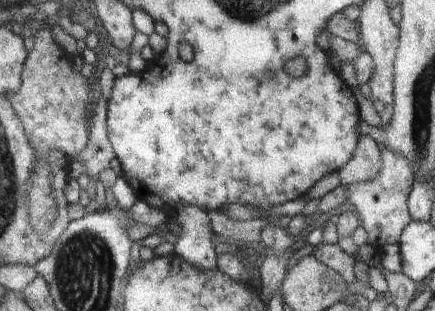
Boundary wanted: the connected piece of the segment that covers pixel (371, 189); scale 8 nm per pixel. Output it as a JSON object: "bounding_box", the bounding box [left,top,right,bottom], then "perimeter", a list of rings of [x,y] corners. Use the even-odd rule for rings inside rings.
{"bounding_box":[346,148,415,252],"perimeter":[[[383,148],[379,152],[381,166],[378,175],[370,181],[349,185],[346,202],[353,205],[361,218],[361,226],[368,234],[366,244],[381,252],[384,246],[396,244],[402,230],[411,221],[406,200],[415,180],[404,156]]]}

